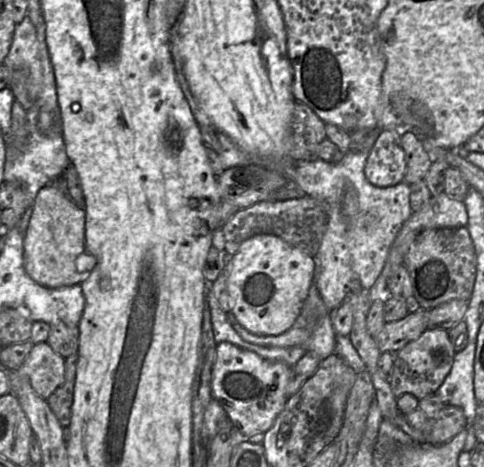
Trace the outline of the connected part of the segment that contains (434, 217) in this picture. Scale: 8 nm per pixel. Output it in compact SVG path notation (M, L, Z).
M444 192L435 197L431 196L428 203L426 203L418 212L413 212L411 214L409 219L403 224L402 228L398 232L390 248L385 266L376 283L369 290L371 303L374 301L381 301L385 303L385 301L387 301L392 296L388 289L388 278L396 268L403 265L405 254L407 253L410 245L413 243L420 232L426 229L434 228L466 227L467 224L468 214L466 207L462 201L453 199L447 196Z

